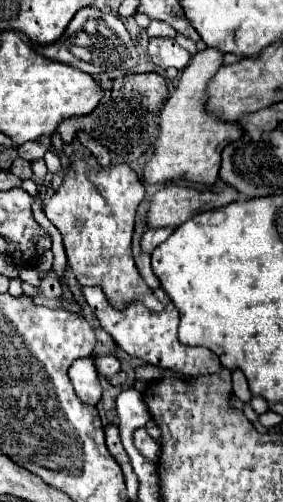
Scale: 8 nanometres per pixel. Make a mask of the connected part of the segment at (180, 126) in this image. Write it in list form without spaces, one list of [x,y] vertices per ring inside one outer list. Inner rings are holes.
[[[208,47],[204,51],[198,51],[190,59],[188,67],[182,71],[174,93],[168,97],[168,101],[160,111],[160,125],[158,125],[160,133],[154,143],[152,157],[144,165],[144,175],[142,175],[142,181],[146,185],[160,185],[174,181],[212,185],[218,179],[220,153],[224,145],[242,135],[236,123],[216,121],[210,115],[206,115],[202,107],[206,83],[208,79],[212,79],[212,75],[218,71],[220,65],[222,65],[222,53]]]

